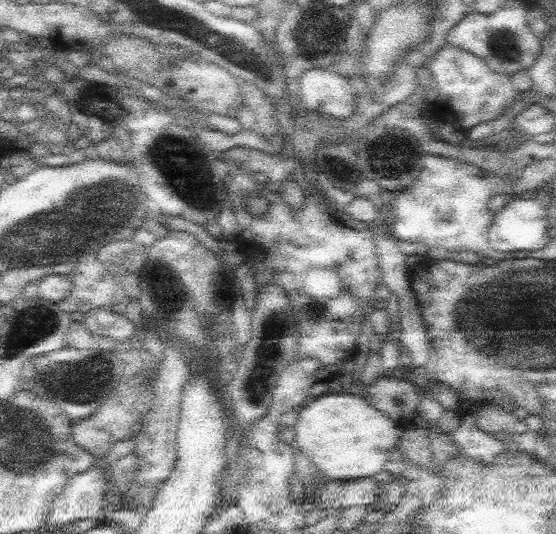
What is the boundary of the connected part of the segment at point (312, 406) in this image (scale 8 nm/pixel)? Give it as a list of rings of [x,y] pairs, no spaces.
[[[323,393],[307,401],[289,419],[289,427],[293,429],[293,447],[321,471],[325,481],[333,479],[339,483],[367,479],[385,471],[391,451],[403,435],[403,425],[379,413],[361,393]]]

